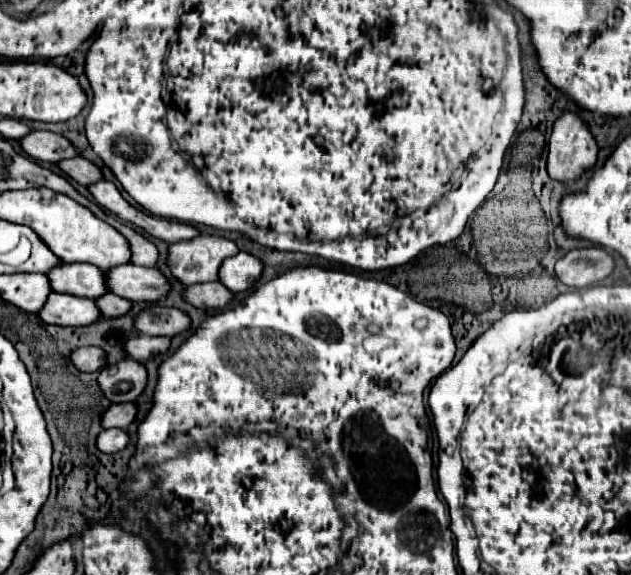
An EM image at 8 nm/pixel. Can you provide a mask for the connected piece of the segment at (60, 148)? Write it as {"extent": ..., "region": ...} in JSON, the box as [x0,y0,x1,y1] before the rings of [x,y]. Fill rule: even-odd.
{"extent":[20,131,78,163],"region":[[[30,131],[20,139],[20,147],[26,155],[48,163],[56,163],[78,155],[66,137],[50,131]]]}

